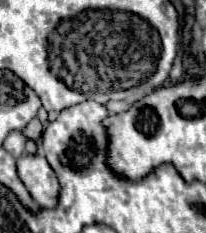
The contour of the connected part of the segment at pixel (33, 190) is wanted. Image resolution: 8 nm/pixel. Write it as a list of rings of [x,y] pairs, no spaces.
[[[22,154],[18,158],[18,176],[30,196],[42,208],[54,208],[58,200],[58,178],[42,154]]]

